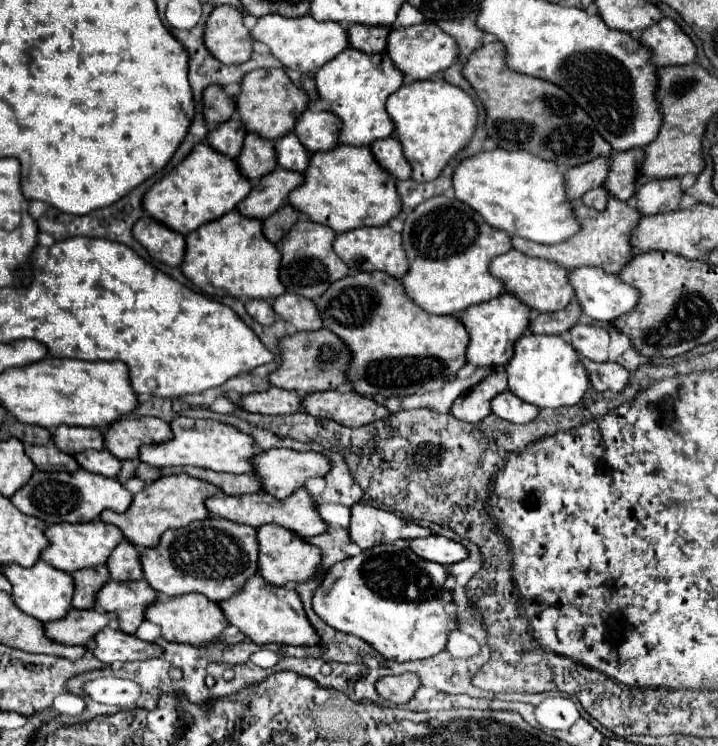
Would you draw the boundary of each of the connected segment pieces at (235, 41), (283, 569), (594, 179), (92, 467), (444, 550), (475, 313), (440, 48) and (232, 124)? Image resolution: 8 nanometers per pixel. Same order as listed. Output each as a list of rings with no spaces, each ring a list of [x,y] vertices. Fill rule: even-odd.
[[[230,5],[216,7],[204,25],[204,47],[224,65],[248,61],[252,35],[242,23],[242,13]]]
[[[262,525],[256,529],[256,539],[260,543],[258,571],[270,585],[294,587],[294,583],[302,583],[314,577],[316,567],[320,563],[320,549],[316,549],[314,545],[308,545],[296,533],[280,525]]]
[[[598,157],[590,163],[572,167],[564,173],[564,187],[566,187],[566,197],[570,203],[578,201],[586,191],[596,189],[604,183],[608,173],[608,159],[606,157]]]
[[[82,451],[74,455],[78,465],[90,473],[104,477],[116,477],[120,471],[120,461],[108,451]]]
[[[430,535],[424,539],[408,539],[406,547],[412,549],[418,557],[424,557],[426,561],[436,561],[440,565],[452,565],[468,555],[468,551],[460,543],[440,535]]]
[[[502,293],[492,301],[472,305],[464,313],[458,313],[458,321],[470,335],[470,343],[466,347],[466,363],[486,369],[506,365],[514,355],[516,339],[520,339],[522,333],[528,329],[528,317],[530,317],[528,305],[520,303],[510,293]]]
[[[426,21],[412,27],[392,29],[386,41],[386,53],[392,59],[392,63],[404,73],[404,77],[410,77],[412,81],[420,81],[420,79],[430,79],[442,73],[444,69],[448,69],[458,59],[458,45],[438,25]]]
[[[234,115],[232,119],[228,119],[226,123],[218,125],[216,129],[212,129],[208,135],[206,135],[206,143],[216,149],[218,153],[230,157],[230,159],[236,159],[236,155],[240,153],[242,149],[242,141],[246,137],[246,131],[244,131],[244,125],[240,123],[240,119]]]

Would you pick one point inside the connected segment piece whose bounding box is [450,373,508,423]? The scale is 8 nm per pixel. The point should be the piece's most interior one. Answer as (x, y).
(475, 405)

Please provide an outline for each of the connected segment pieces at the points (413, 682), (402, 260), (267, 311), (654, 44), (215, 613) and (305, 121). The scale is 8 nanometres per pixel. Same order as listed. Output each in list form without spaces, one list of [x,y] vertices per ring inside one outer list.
[[[404,673],[398,677],[382,677],[376,683],[376,689],[384,699],[388,699],[396,705],[404,705],[414,697],[414,693],[418,691],[420,685],[422,683],[416,673]]]
[[[382,225],[382,227],[362,227],[362,229],[352,229],[352,231],[340,233],[334,239],[334,251],[336,251],[336,255],[342,261],[346,261],[350,273],[358,273],[358,271],[384,271],[390,277],[402,279],[404,273],[408,271],[406,253],[402,249],[402,237],[400,237],[400,233],[392,231],[388,225]]]
[[[248,299],[244,303],[246,313],[256,319],[260,325],[272,325],[276,321],[276,313],[272,309],[272,305],[268,301],[260,301],[260,299]]]
[[[664,17],[656,25],[644,29],[638,41],[652,51],[650,61],[654,67],[688,65],[696,59],[696,47],[692,39],[670,17]]]
[[[198,593],[176,595],[172,599],[158,599],[156,603],[152,603],[152,607],[146,609],[144,617],[146,617],[146,621],[152,621],[160,627],[162,639],[176,641],[176,643],[190,643],[194,647],[204,647],[206,643],[218,639],[222,635],[224,627],[228,625],[220,607]]]
[[[306,109],[304,113],[300,113],[300,117],[292,129],[292,133],[296,133],[300,143],[310,153],[336,147],[338,131],[340,131],[340,123],[336,121],[336,117],[332,113],[312,111],[312,109]]]

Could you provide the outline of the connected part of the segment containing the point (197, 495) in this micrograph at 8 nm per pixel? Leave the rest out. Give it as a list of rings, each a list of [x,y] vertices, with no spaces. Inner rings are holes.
[[[186,473],[182,475],[170,475],[170,477],[160,477],[158,481],[154,481],[150,487],[144,487],[140,493],[134,495],[132,505],[128,507],[126,513],[114,513],[114,511],[102,511],[100,519],[104,523],[112,523],[116,525],[124,537],[138,549],[144,547],[156,547],[160,535],[166,529],[176,529],[176,527],[186,527],[188,523],[196,521],[196,519],[208,519],[208,509],[204,507],[204,501],[208,497],[218,495],[220,489],[214,487],[212,483],[194,479]]]

